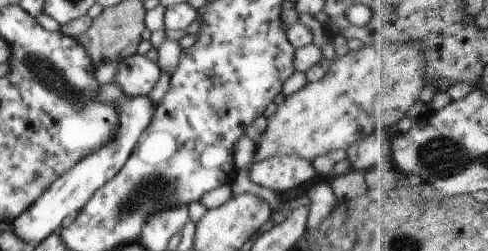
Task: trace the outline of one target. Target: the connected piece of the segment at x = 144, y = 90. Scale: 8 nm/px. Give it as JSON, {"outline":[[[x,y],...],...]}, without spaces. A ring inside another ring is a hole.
{"outline":[[[134,54],[119,61],[117,72],[111,83],[117,83],[125,98],[148,95],[155,87],[161,71],[155,61],[146,56]]]}

